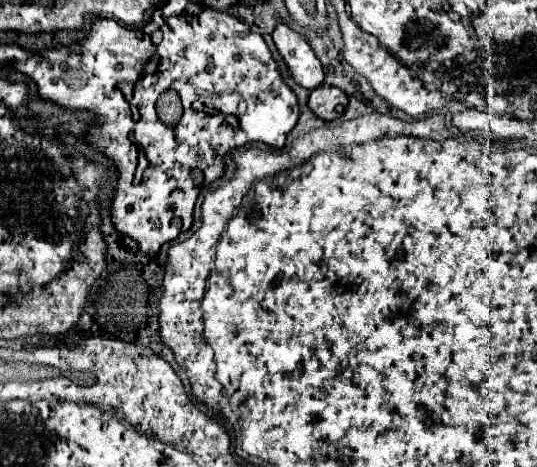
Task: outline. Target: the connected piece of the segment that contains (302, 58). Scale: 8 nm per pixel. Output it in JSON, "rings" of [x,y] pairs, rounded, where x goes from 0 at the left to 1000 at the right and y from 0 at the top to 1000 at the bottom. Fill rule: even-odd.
{"rings":[[[518,51],[510,60],[507,81],[510,81],[521,116],[529,120],[547,171],[559,184],[585,193],[588,184],[600,180],[600,171],[603,171],[600,137],[562,73],[547,69],[533,51]]]}

